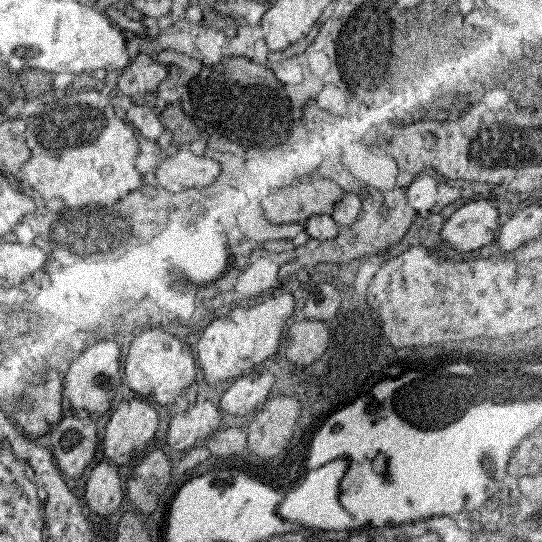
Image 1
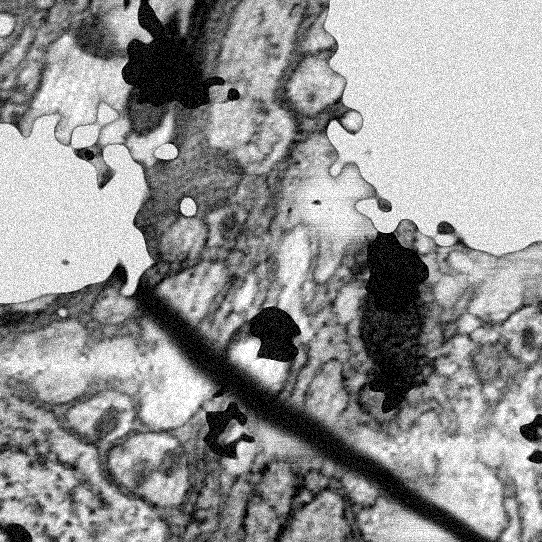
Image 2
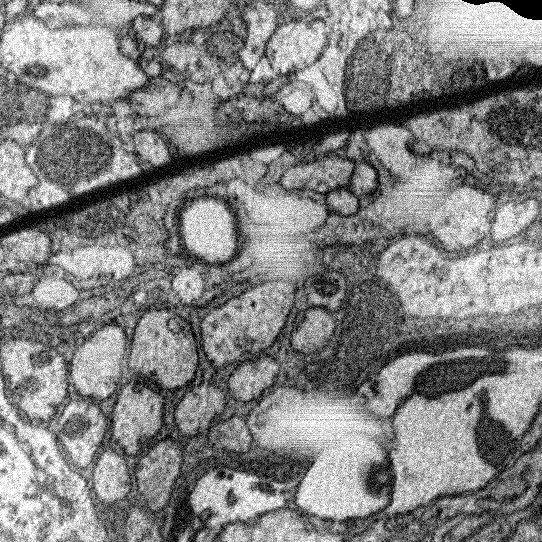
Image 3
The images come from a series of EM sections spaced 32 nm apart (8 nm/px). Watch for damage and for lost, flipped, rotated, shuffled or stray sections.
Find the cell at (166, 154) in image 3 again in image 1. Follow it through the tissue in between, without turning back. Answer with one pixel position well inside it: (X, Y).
(141, 117)

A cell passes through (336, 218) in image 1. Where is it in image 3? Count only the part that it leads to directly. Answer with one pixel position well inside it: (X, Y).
(364, 179)

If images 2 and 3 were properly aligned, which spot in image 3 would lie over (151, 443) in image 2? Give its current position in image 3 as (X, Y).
(58, 379)

